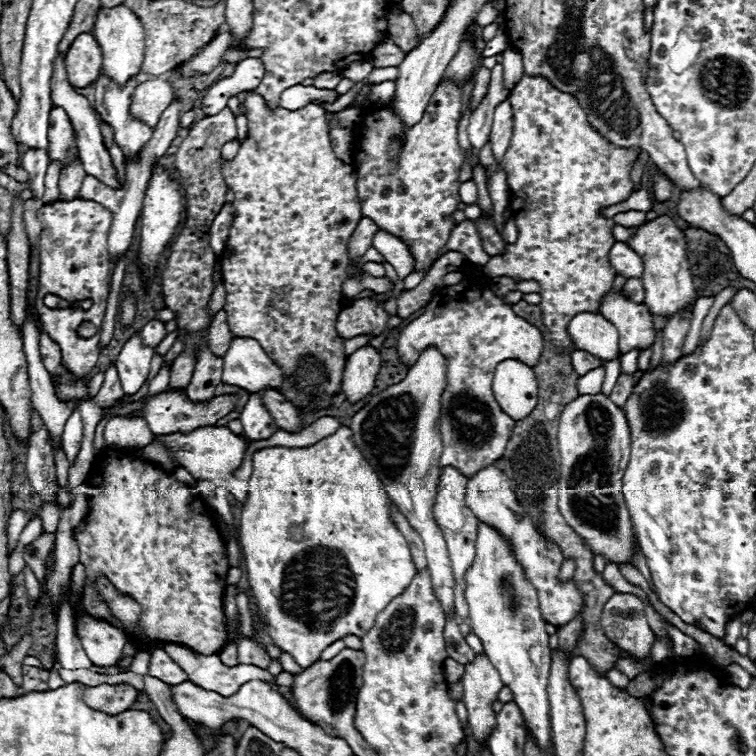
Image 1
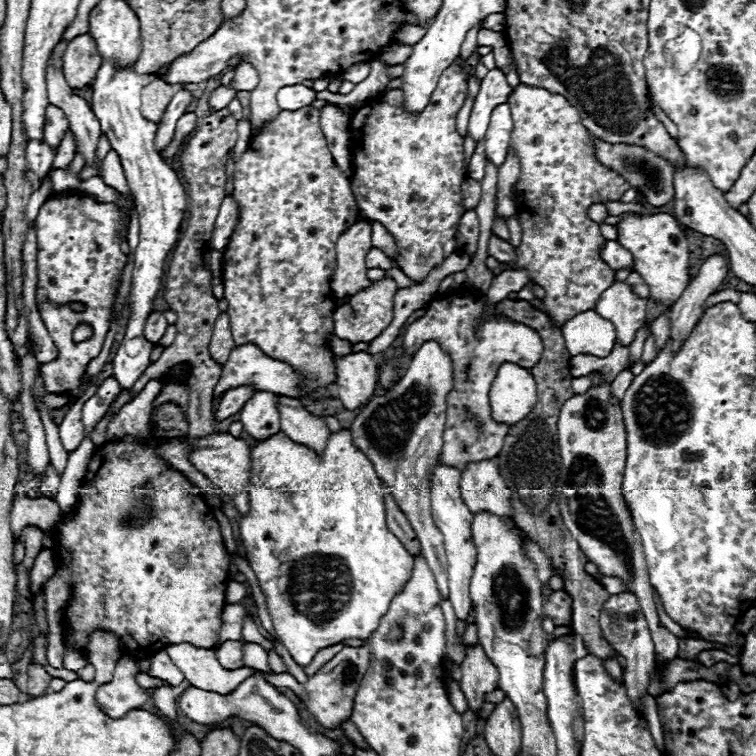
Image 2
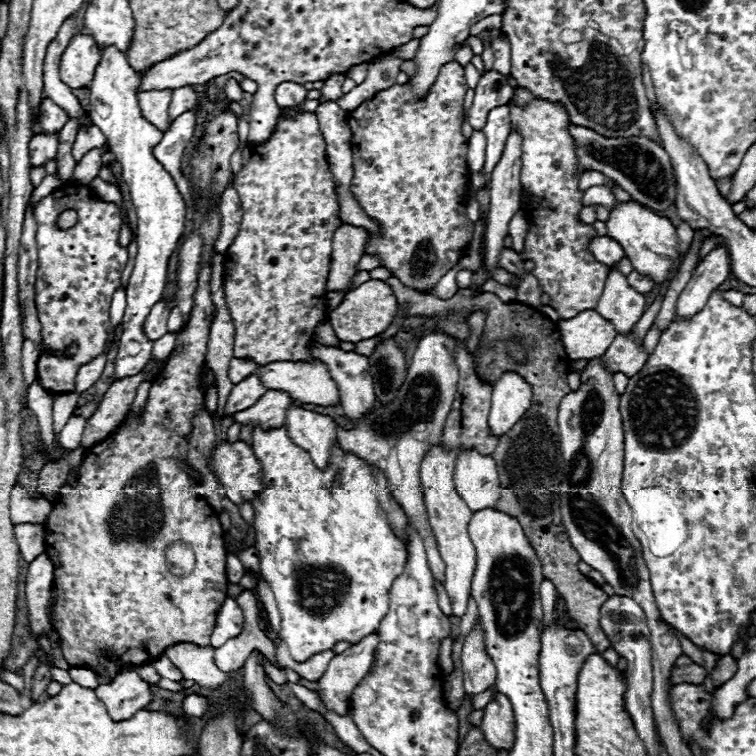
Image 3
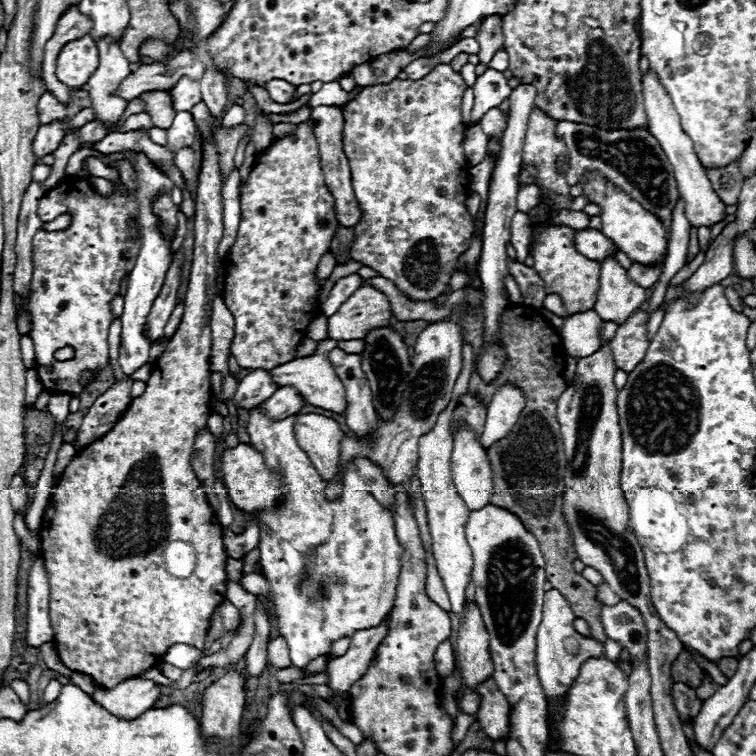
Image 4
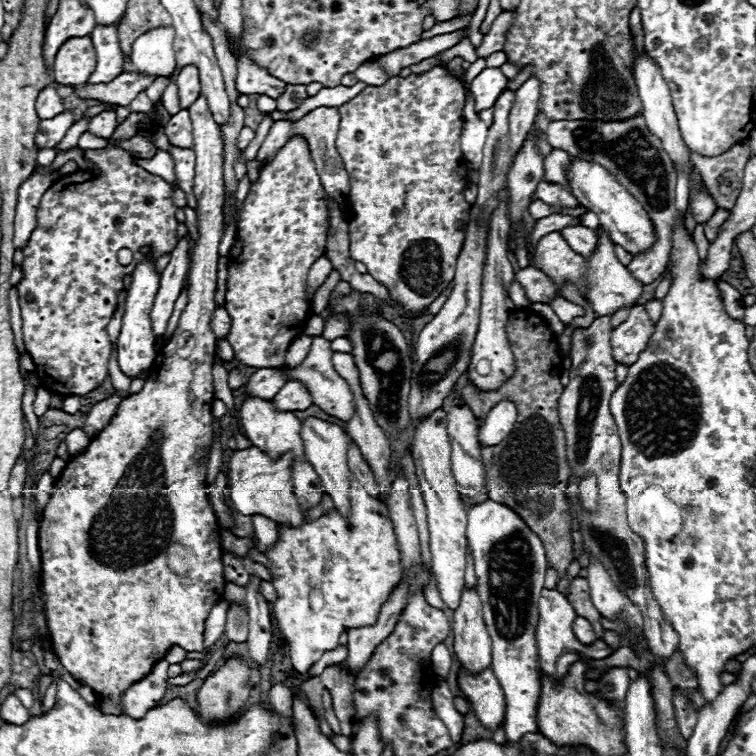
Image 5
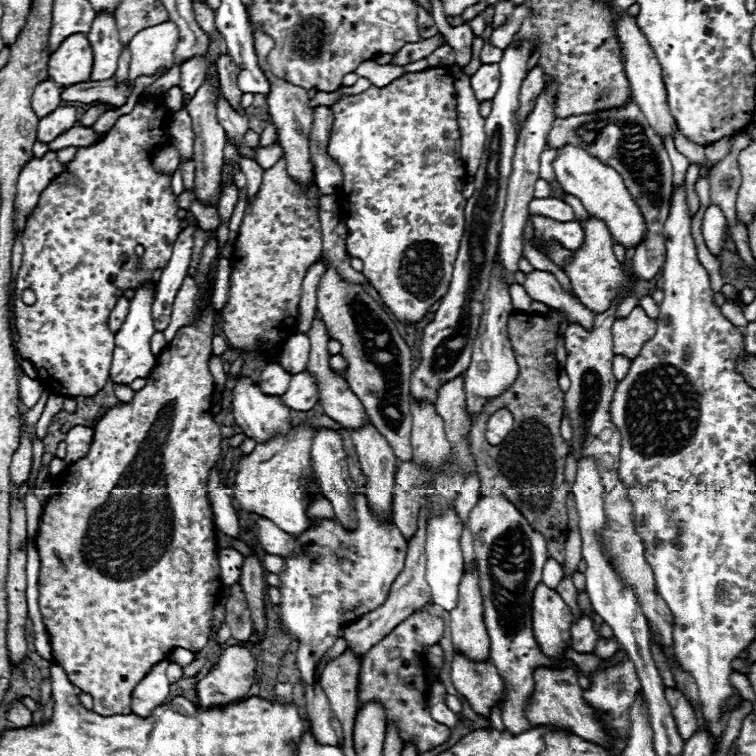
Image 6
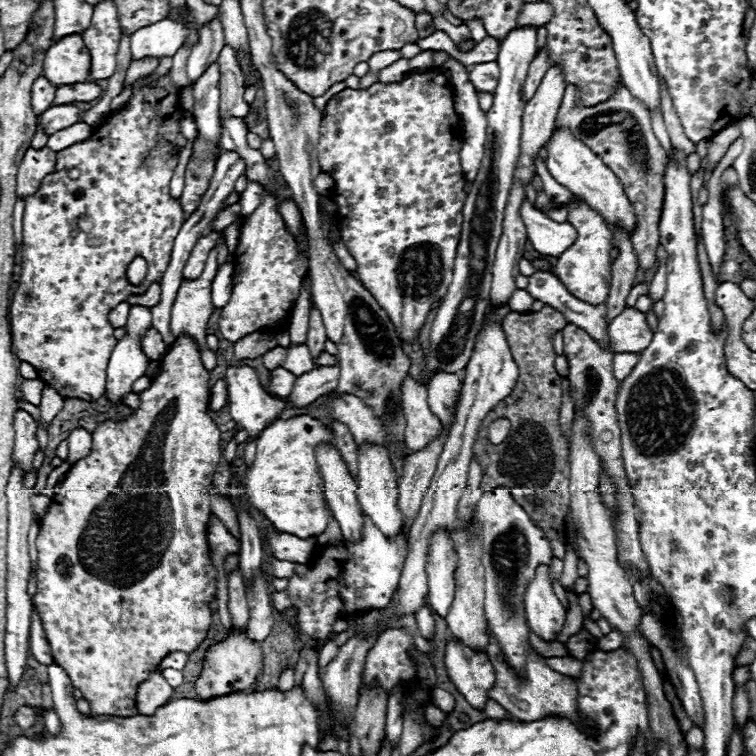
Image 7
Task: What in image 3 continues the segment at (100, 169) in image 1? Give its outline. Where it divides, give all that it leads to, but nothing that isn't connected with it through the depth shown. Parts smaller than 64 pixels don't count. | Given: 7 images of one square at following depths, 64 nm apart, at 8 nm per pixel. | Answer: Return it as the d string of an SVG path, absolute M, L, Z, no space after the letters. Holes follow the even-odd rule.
M70 16L62 24L58 36L50 42L48 52L46 52L46 60L44 60L44 96L52 98L52 102L56 102L60 108L64 108L70 118L80 118L82 120L80 128L84 128L84 126L92 126L94 122L88 116L88 112L82 108L78 98L72 94L72 88L60 80L60 72L58 72L62 52L74 36L76 36L76 16Z

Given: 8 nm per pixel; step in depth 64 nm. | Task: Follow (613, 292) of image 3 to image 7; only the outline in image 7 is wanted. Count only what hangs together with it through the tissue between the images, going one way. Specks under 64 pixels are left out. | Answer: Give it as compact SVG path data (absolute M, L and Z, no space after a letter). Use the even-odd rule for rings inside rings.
M582 200L578 204L568 206L568 222L578 230L578 240L558 257L554 265L554 275L560 282L582 302L592 306L604 304L610 294L610 280L612 280L612 264L614 258L610 256L612 250L612 232L604 218L590 210Z

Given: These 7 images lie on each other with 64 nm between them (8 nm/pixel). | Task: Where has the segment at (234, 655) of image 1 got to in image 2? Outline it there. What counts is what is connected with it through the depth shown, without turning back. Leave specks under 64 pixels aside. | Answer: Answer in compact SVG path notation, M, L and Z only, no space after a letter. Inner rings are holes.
M226 640L224 644L220 644L220 648L216 648L216 658L226 670L236 670L244 666L242 664L242 644L234 640Z

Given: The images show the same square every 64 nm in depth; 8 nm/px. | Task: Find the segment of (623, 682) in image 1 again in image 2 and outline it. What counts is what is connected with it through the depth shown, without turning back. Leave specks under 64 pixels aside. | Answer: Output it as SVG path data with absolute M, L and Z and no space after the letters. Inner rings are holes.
M614 656L614 658L610 658L610 660L606 660L604 662L604 668L608 670L608 674L614 678L614 680L618 680L618 682L622 682L624 680L624 670L622 670L622 666L620 666L620 660Z

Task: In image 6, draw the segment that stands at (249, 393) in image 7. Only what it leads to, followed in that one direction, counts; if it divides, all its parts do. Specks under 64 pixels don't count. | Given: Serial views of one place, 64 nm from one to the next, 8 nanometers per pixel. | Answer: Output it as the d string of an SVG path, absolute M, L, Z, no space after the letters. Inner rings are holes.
M240 378L232 390L232 414L236 424L256 444L268 442L274 434L288 434L294 426L290 408L278 396L266 396L250 378Z

